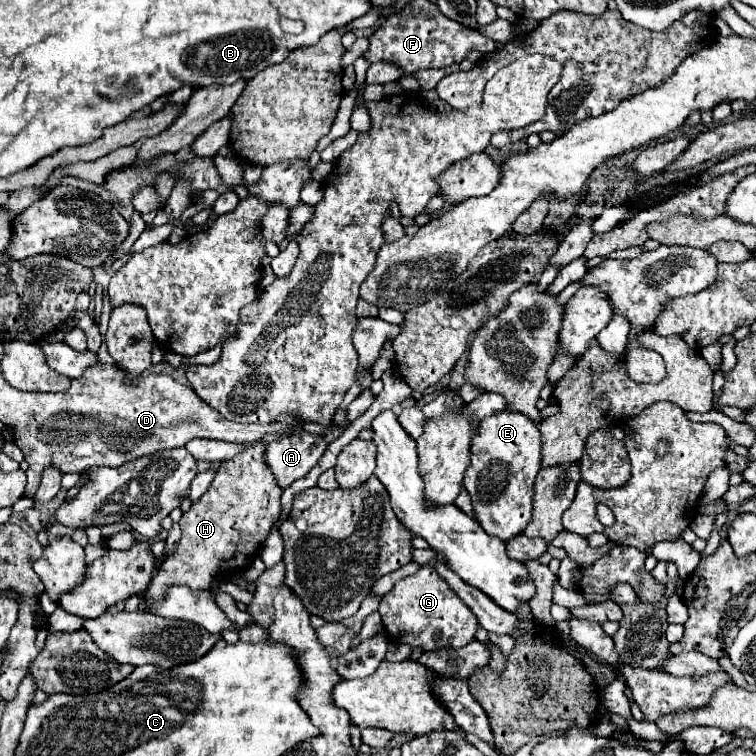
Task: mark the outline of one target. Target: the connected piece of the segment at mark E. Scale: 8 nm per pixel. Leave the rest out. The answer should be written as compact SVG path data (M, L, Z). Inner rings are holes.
M496 411L484 417L478 425L478 435L472 441L472 457L470 467L464 473L464 487L472 497L472 507L476 513L476 521L484 527L486 533L508 541L520 535L530 523L532 515L532 501L534 501L534 479L542 467L542 447L540 447L540 431L530 417L518 411Z

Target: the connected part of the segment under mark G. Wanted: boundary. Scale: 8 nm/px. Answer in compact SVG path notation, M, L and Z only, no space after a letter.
M422 565L414 575L398 581L390 593L386 593L378 607L382 623L392 643L408 643L422 647L424 651L442 647L464 647L474 641L478 619L466 607L466 603L436 575L434 567Z

